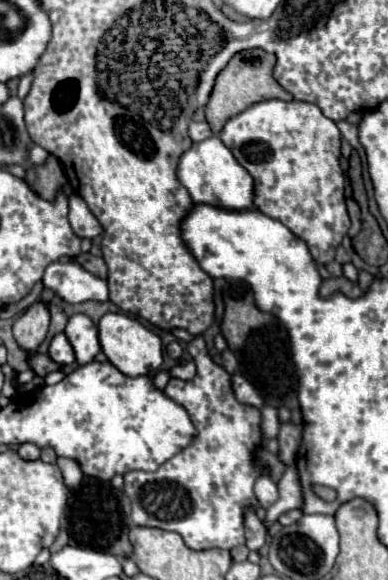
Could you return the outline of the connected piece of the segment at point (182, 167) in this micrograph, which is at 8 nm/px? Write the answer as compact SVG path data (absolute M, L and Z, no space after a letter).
M217 136L193 142L193 146L181 154L177 178L189 190L195 204L211 204L225 210L253 208L253 180Z

